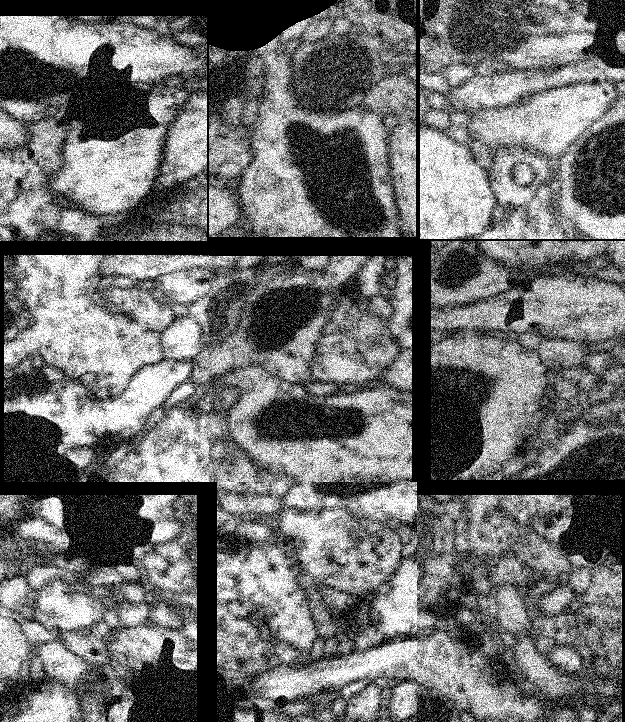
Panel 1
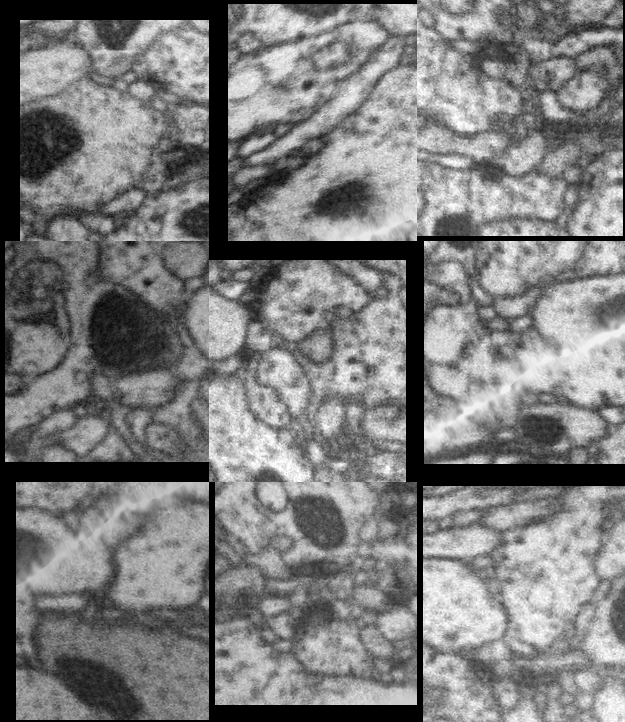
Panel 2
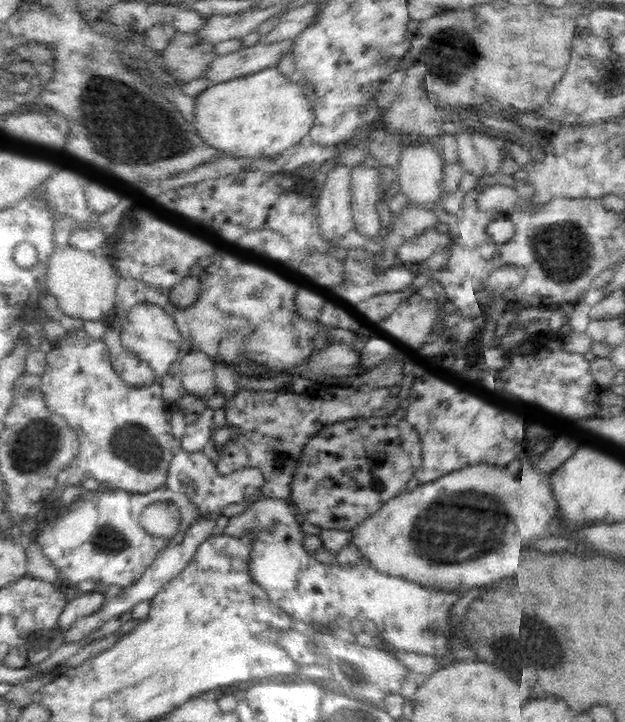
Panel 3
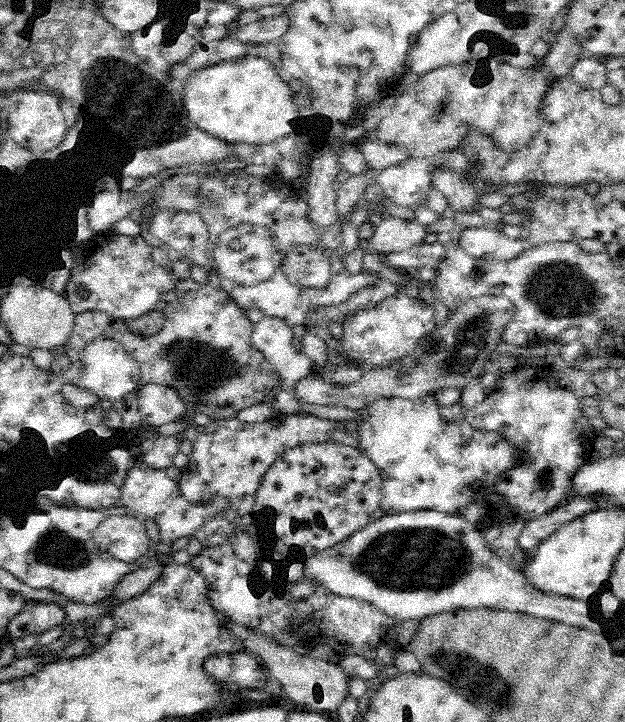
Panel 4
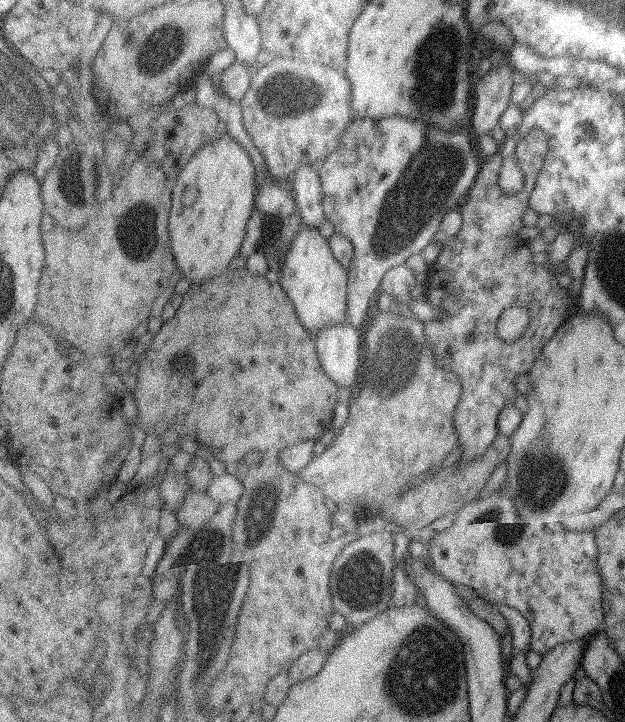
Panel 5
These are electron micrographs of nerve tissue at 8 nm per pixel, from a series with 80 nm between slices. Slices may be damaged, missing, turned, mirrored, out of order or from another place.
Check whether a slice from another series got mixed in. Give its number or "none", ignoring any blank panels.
5

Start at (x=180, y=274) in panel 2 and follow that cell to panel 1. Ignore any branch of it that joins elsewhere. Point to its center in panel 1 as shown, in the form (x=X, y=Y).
(x=394, y=95)

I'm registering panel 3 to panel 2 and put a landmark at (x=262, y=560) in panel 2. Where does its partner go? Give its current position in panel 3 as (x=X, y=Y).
(x=483, y=297)

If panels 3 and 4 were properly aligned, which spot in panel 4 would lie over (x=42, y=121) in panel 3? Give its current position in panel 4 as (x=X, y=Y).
(x=46, y=102)

